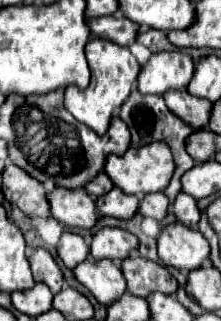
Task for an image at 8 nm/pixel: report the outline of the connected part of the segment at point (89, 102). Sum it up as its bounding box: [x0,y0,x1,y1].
[64,38,140,134]

